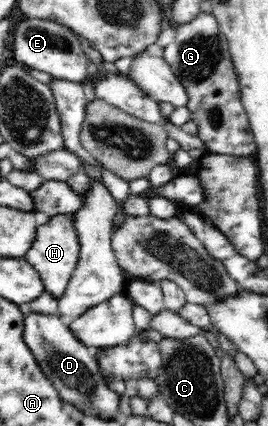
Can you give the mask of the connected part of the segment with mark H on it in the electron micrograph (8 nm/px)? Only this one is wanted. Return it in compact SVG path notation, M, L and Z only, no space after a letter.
M57 213L50 216L46 223L39 225L36 239L25 258L38 270L40 278L44 280L46 293L62 297L80 259L80 240L78 240L78 230L74 226L74 214Z

